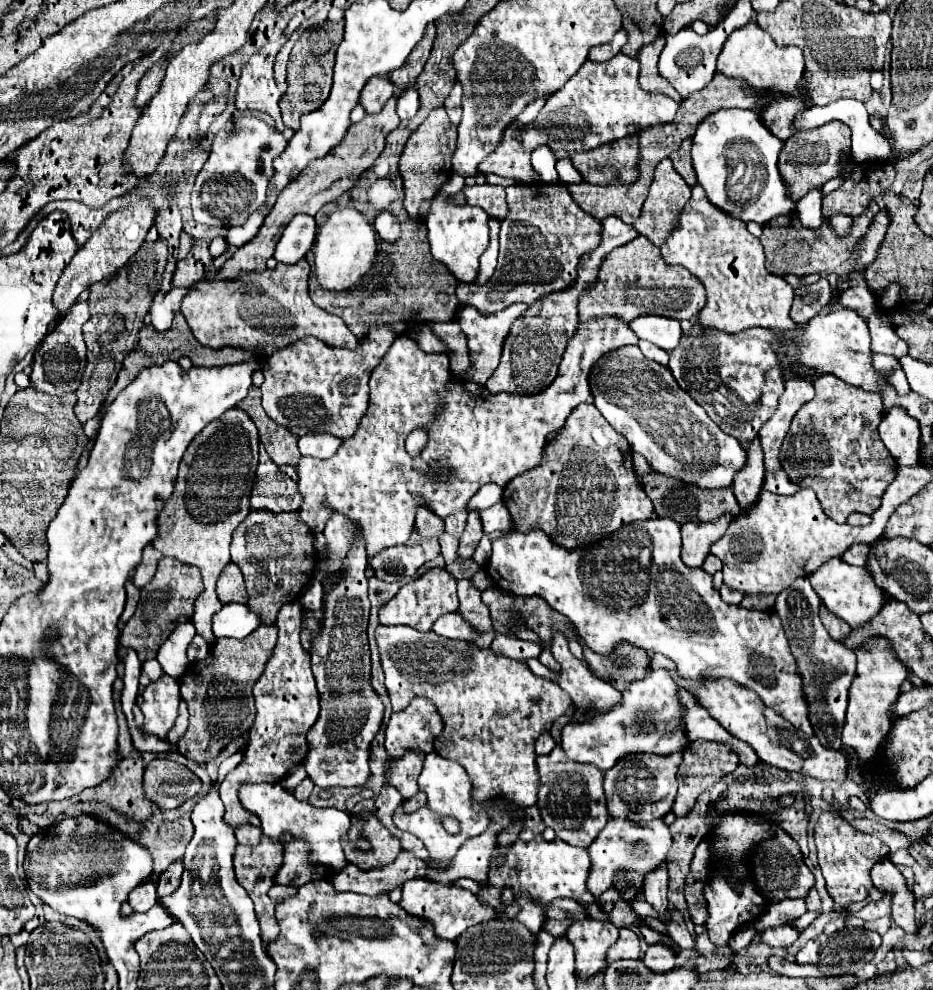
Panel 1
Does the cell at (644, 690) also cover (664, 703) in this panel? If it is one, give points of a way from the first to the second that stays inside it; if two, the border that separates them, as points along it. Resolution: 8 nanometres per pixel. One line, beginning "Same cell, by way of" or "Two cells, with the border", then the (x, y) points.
Same cell, by way of (651, 699)

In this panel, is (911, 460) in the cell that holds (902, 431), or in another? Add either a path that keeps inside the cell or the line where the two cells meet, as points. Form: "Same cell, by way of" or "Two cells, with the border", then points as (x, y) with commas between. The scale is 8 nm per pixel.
Same cell, by way of (904, 444)

